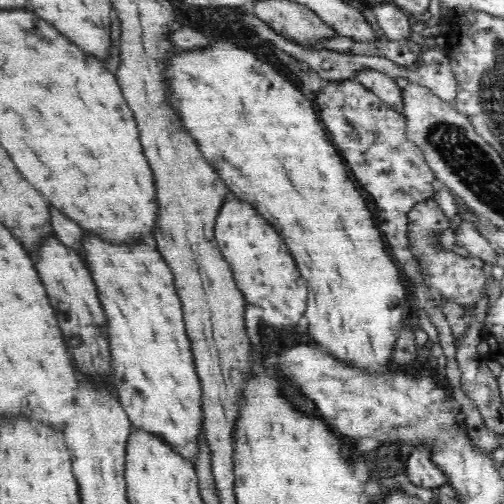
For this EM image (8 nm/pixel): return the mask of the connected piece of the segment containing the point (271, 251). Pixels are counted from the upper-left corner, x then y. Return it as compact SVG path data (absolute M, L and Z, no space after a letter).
M228 200L216 224L216 240L232 266L234 280L248 304L262 310L262 322L274 330L292 330L306 312L308 288L280 234L248 202Z

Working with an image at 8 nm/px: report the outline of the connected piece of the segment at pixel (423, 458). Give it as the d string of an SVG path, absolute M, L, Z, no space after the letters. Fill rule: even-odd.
M424 441L410 454L406 474L414 486L440 489L450 484L450 477L438 466L436 460L432 459L434 453L432 446Z

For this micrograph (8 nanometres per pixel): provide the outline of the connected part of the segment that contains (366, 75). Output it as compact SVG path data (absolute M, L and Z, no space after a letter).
M377 70L360 72L355 80L364 85L366 90L380 98L390 110L406 117L404 95L402 94L402 89L396 85L395 80Z

